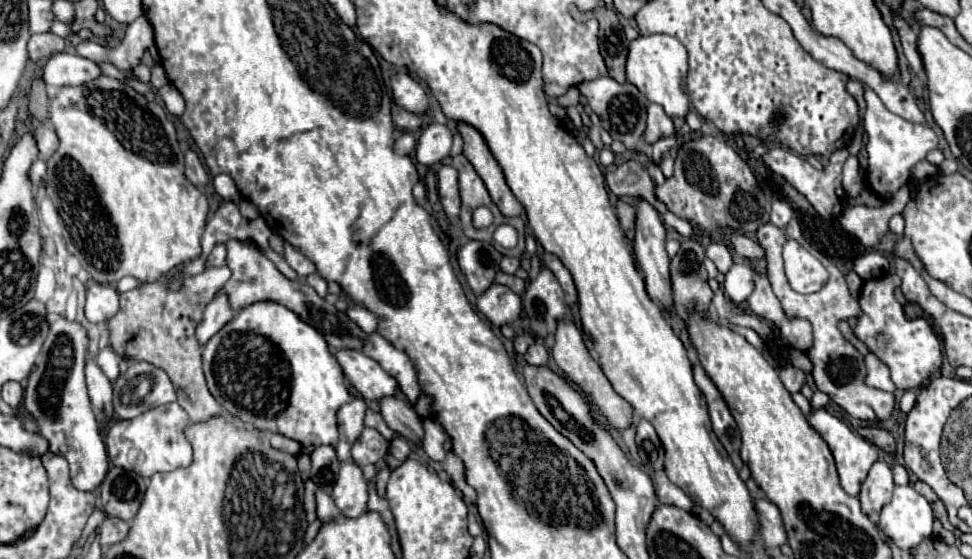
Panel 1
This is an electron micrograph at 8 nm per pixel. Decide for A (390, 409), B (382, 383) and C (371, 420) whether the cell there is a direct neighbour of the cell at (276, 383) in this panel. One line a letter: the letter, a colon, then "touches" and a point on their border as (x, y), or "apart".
A: apart
B: touches (340, 367)
C: apart

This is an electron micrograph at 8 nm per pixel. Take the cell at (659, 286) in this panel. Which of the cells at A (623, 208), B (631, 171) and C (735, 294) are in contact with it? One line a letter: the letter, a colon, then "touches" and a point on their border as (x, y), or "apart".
A: touches (635, 222)
B: touches (650, 202)
C: apart

